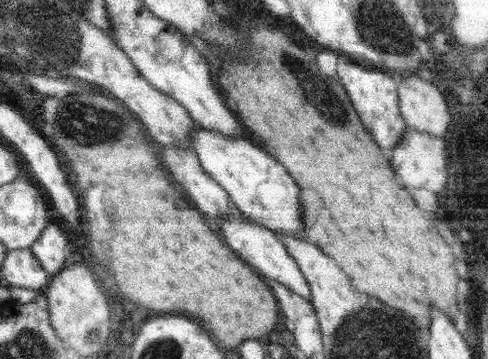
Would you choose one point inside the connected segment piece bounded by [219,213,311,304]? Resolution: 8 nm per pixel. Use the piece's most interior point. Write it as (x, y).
(261, 249)

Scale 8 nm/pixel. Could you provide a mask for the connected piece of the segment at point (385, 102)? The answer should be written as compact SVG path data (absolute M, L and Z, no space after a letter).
M345 55L337 56L335 71L339 84L345 88L353 108L357 110L361 124L373 136L373 140L379 144L379 148L391 151L394 146L399 145L405 135L405 128L408 126L403 121L397 106L397 89L394 76L383 70L370 68L364 63L354 62Z

